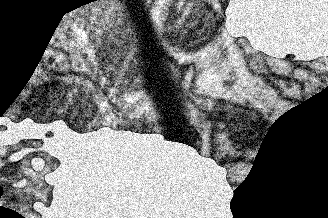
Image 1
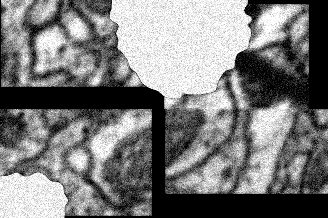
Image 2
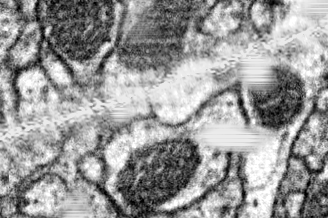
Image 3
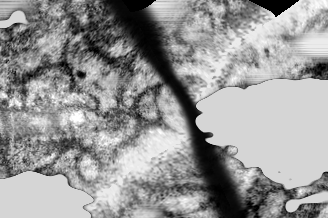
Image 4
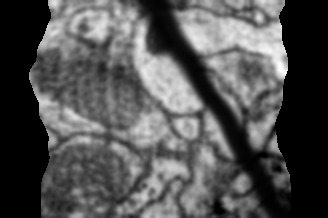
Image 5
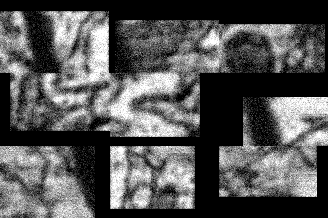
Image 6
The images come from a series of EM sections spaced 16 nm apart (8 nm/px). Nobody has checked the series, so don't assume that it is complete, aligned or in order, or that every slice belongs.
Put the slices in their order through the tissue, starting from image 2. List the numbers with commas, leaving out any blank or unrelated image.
2, 3, 6, 5, 4, 1

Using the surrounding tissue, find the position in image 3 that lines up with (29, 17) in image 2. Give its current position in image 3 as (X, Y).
(11, 56)

